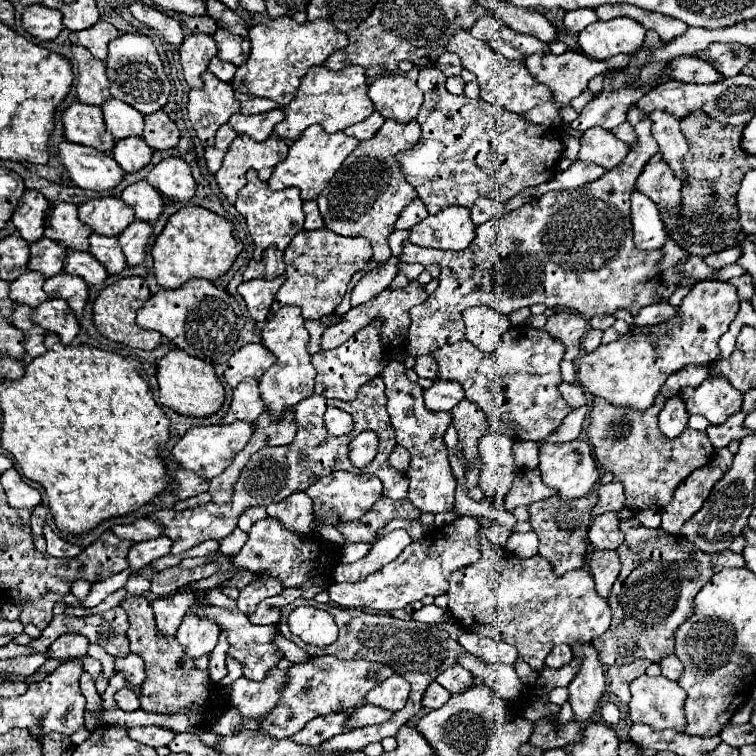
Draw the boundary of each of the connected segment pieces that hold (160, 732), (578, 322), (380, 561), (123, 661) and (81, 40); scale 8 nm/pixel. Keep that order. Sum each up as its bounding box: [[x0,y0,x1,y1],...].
[[129,727,175,747],[545,311,587,361],[333,529,413,583],[115,653,145,687],[69,21,119,59]]

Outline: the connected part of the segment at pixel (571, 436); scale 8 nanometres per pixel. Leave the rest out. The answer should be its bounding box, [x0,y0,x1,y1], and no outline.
[547,407,589,443]

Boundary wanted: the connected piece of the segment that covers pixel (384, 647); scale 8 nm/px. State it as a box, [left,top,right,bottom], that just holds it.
[279,601,465,755]

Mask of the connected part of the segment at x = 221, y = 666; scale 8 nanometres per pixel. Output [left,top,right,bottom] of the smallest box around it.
[209,633,227,683]

